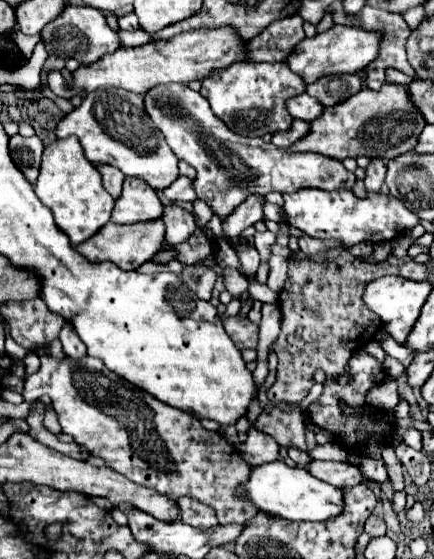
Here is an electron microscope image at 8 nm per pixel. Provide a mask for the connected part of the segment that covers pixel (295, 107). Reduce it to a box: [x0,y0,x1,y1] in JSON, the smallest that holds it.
[286,93,322,121]

